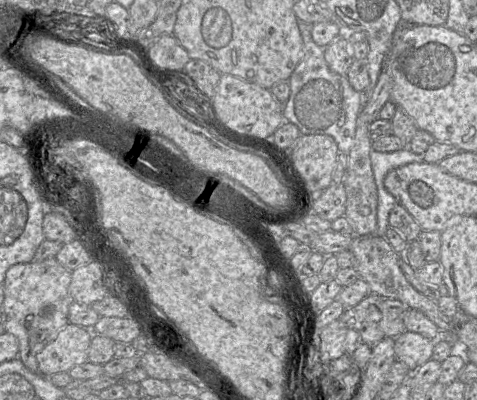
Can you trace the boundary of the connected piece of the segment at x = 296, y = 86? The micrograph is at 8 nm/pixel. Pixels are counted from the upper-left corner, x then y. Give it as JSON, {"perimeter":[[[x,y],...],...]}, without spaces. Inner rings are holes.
{"perimeter":[[[298,19],[303,39],[303,58],[289,78],[290,97],[283,107],[283,119],[295,124],[302,135],[331,136],[338,150],[348,154],[354,145],[362,94],[352,88],[346,76],[330,70],[324,57],[324,48],[318,46],[312,38],[311,26]]]}

